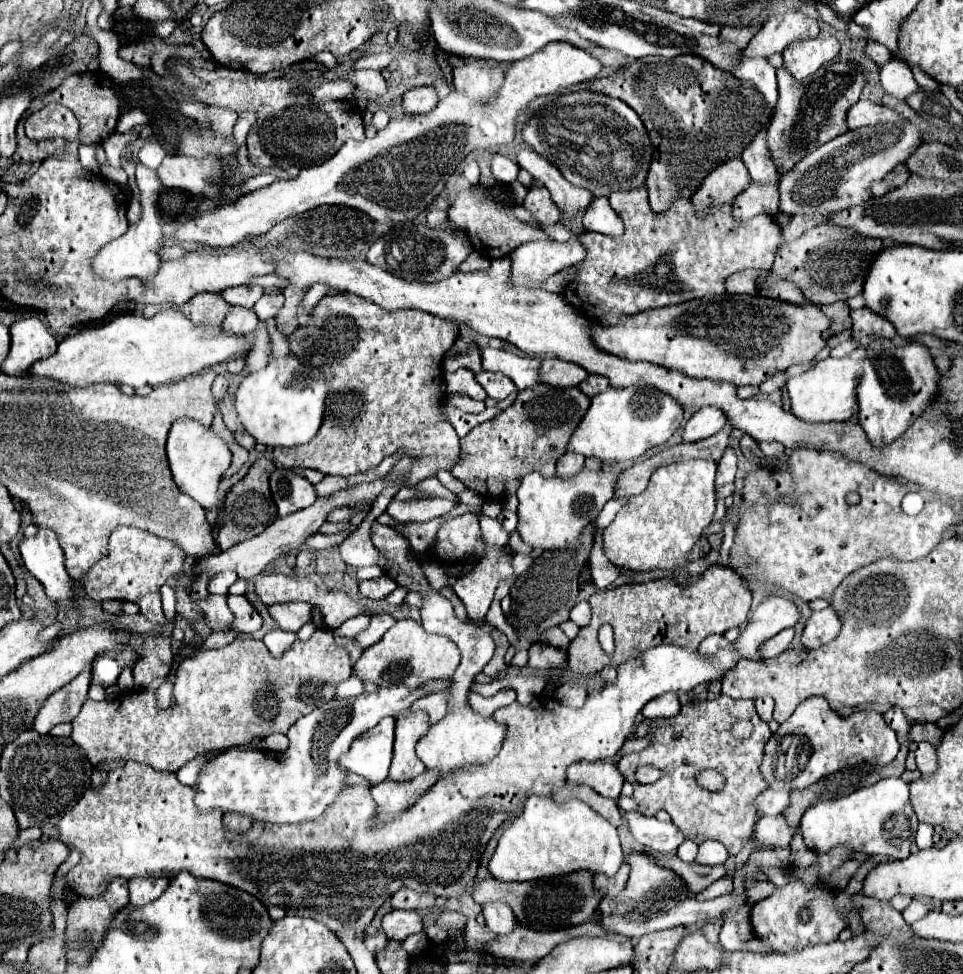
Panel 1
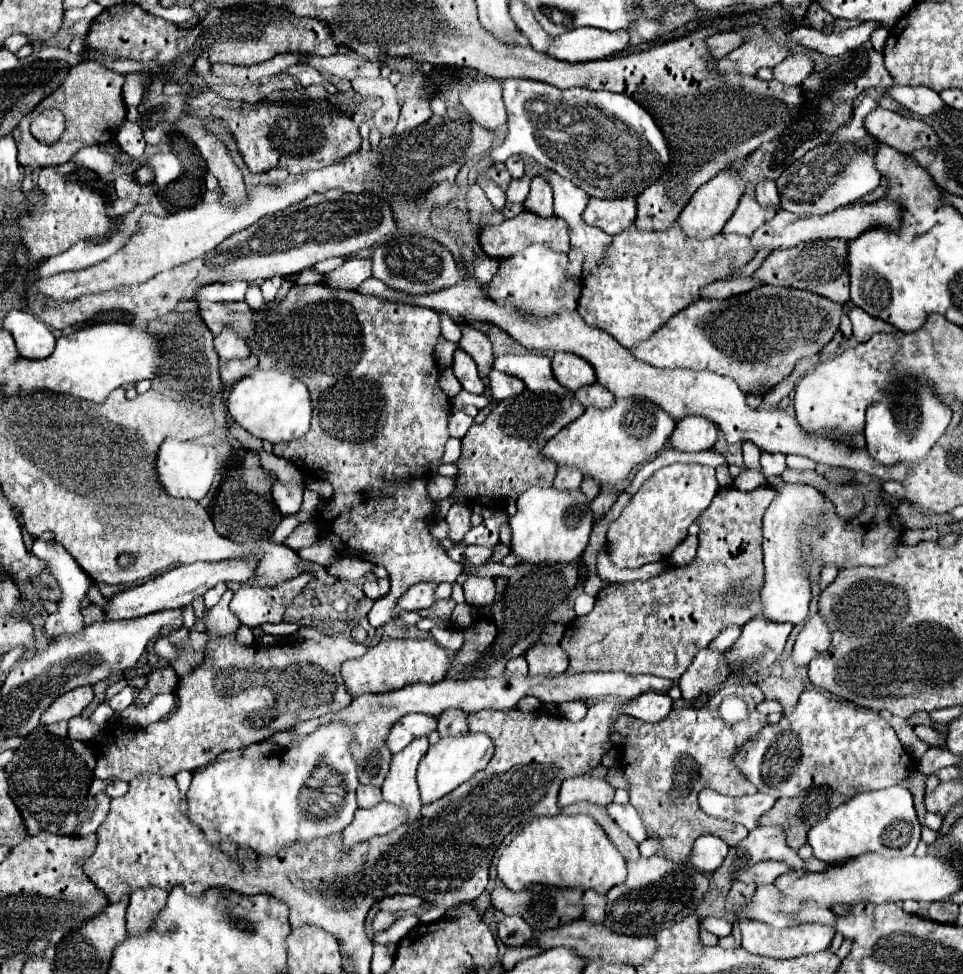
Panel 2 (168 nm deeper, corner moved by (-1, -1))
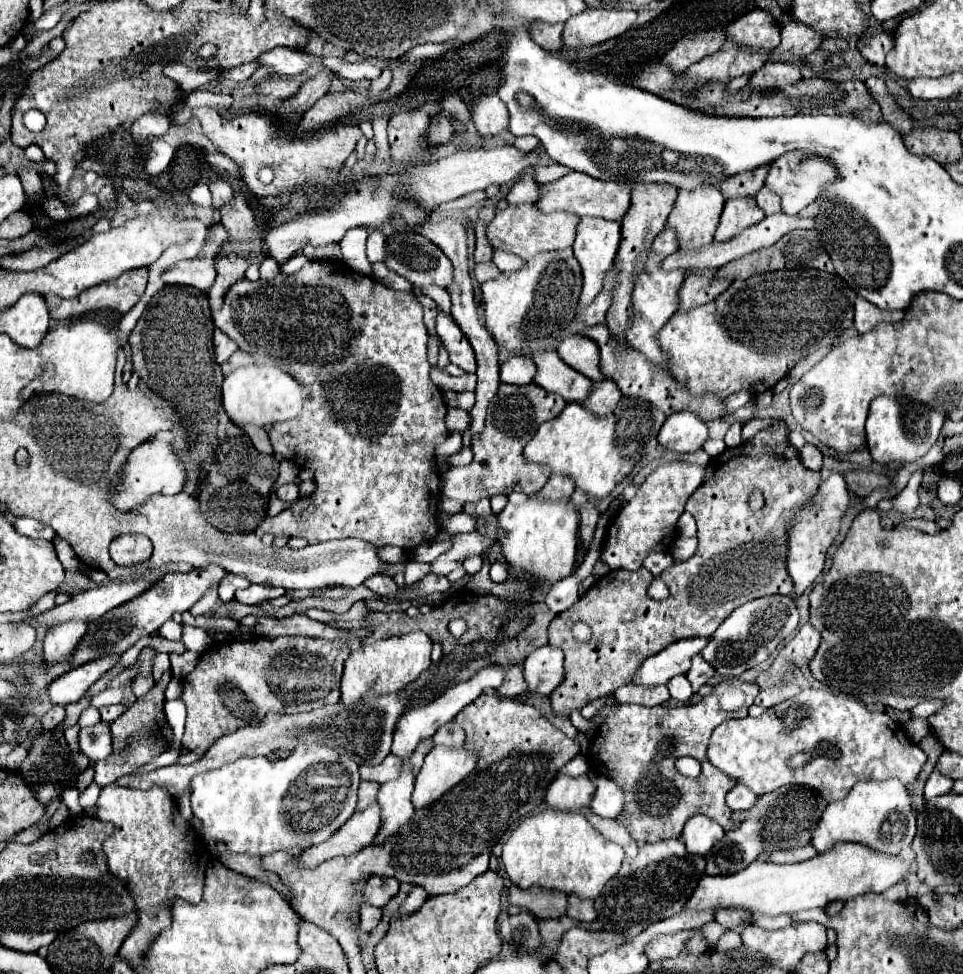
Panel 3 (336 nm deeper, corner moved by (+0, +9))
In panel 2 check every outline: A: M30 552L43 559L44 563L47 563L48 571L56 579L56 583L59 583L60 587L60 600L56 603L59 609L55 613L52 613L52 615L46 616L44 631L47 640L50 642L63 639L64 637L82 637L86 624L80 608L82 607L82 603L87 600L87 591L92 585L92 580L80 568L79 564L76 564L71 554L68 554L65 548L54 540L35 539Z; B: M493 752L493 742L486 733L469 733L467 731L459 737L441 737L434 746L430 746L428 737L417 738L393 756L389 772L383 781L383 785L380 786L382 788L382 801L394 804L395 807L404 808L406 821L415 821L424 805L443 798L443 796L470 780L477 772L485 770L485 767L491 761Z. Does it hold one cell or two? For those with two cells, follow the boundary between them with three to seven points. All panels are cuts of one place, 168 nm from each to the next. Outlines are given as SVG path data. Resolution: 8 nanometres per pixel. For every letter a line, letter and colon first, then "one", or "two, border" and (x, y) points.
A: one
B: two, border (430, 746), (422, 756), (415, 772), (419, 799), (424, 804)

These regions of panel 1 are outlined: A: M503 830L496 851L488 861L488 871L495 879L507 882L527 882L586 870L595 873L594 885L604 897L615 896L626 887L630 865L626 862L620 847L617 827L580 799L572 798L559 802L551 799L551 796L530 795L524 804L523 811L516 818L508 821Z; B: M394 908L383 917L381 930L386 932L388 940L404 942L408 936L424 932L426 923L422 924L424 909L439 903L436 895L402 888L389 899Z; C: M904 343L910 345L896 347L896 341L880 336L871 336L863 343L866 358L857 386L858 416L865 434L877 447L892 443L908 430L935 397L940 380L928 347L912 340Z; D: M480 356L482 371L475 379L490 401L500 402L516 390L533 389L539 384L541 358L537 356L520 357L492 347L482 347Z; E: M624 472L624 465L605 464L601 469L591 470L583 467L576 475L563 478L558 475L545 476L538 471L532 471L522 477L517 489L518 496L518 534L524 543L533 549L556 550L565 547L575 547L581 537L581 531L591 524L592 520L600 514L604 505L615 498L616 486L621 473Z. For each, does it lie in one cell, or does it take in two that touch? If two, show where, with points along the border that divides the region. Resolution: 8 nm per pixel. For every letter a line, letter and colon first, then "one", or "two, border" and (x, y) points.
A: two, border (624, 859), (619, 864), (617, 871), (612, 875), (602, 872), (595, 874)
B: two, border (394, 910), (413, 909), (421, 912)
C: one
D: two, border (482, 370), (499, 371), (505, 374), (517, 389)
E: one

